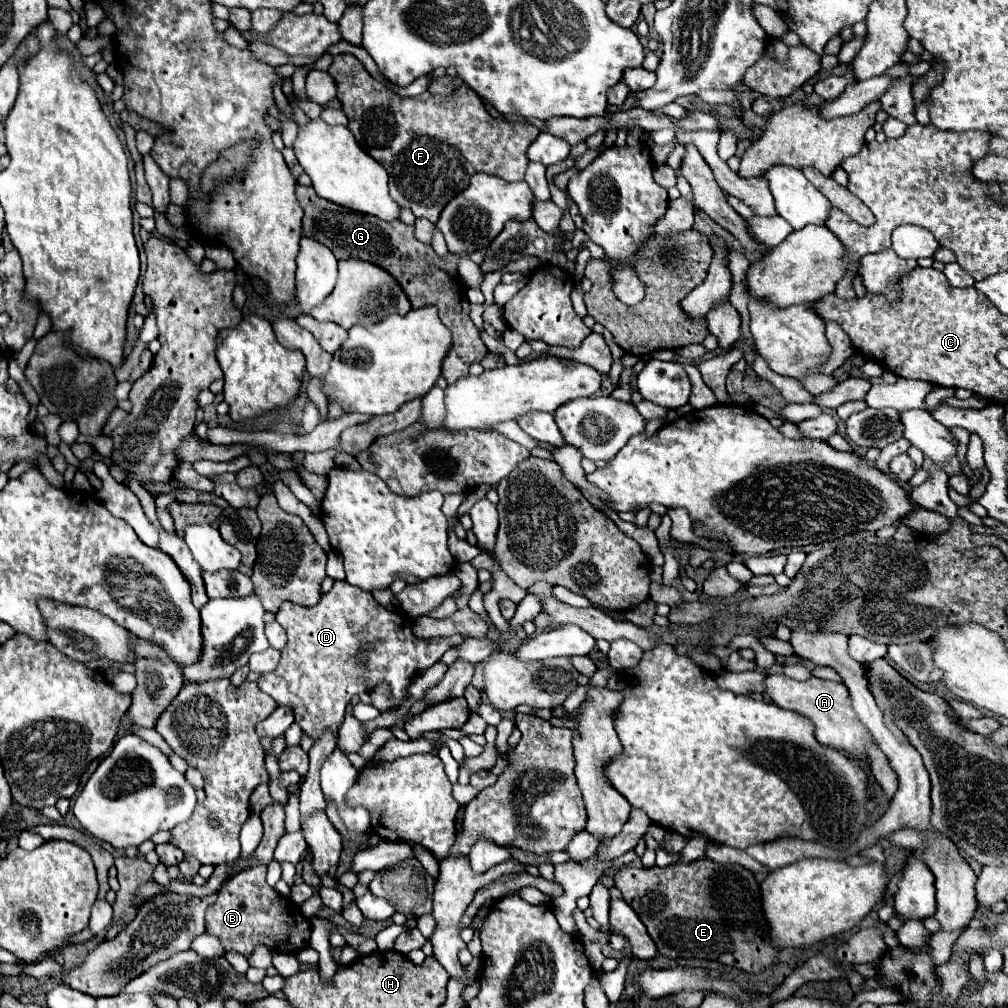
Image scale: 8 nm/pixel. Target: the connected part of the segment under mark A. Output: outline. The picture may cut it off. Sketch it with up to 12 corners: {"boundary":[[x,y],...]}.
{"boundary":[[766,675],[764,697],[816,739],[868,761],[868,729],[842,683]]}

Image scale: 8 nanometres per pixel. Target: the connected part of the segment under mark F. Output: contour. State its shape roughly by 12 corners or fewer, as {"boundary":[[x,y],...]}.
{"boundary":[[348,53],[328,73],[392,199],[436,223],[476,173],[524,179],[530,123],[460,85],[400,97]]}

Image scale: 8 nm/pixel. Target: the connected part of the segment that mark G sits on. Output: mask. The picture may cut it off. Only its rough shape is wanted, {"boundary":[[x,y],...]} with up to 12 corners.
{"boundary":[[298,185],[302,233],[386,269],[414,309],[434,305],[454,345],[448,385],[486,357],[458,259],[412,225],[344,209]]}

